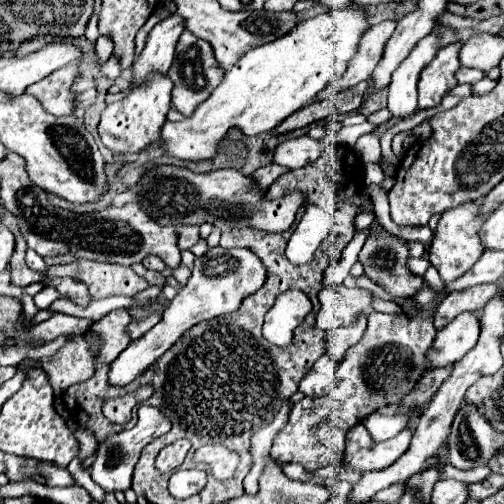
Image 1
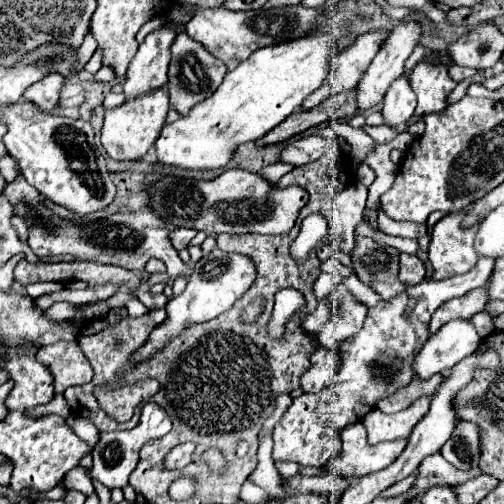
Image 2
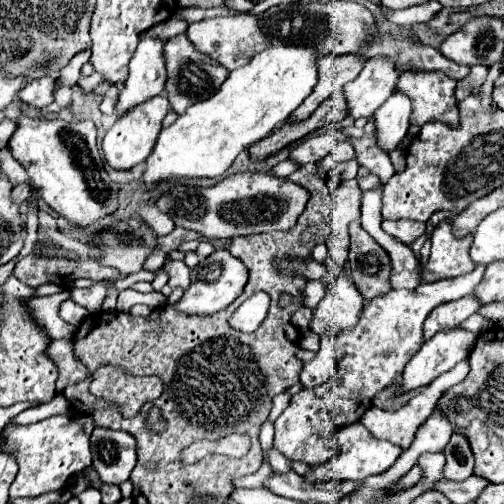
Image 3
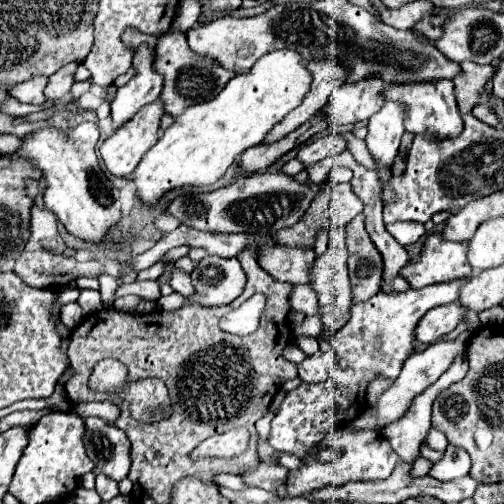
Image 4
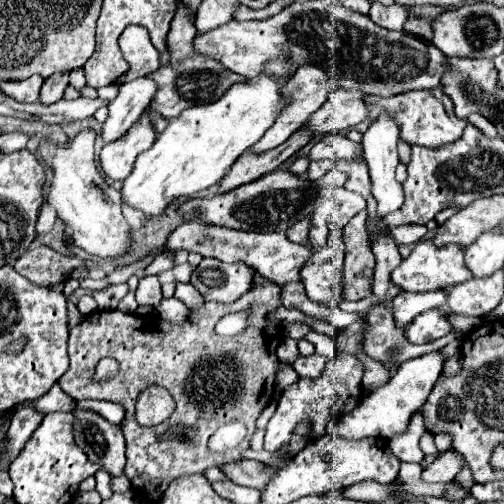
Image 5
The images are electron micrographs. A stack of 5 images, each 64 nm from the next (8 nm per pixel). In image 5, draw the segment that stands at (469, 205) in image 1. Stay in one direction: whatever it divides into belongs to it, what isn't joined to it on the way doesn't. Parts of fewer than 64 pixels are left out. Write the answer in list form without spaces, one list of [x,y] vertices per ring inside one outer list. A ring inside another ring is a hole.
[[[420,240],[412,250],[412,254],[406,260],[402,260],[402,264],[392,272],[392,282],[408,292],[428,292],[436,288],[448,288],[466,282],[470,278],[472,272],[464,264],[464,248],[456,244],[438,248],[432,240]]]

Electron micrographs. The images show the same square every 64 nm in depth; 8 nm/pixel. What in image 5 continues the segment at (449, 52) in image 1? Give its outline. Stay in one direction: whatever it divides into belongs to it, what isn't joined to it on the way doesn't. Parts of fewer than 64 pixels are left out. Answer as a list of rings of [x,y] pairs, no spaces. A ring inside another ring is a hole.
[[[442,86],[432,88],[432,90],[410,90],[410,92],[400,92],[390,98],[382,96],[370,96],[368,104],[372,104],[372,116],[376,118],[380,112],[390,112],[396,116],[400,124],[400,138],[406,140],[408,144],[420,144],[426,148],[438,148],[440,144],[454,142],[462,136],[466,120],[460,120],[454,114],[454,104],[452,100],[444,94]]]

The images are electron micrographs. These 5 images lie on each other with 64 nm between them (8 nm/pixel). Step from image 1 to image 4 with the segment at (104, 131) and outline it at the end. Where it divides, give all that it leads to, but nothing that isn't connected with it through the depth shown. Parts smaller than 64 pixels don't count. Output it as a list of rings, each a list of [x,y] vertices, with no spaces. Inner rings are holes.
[[[158,98],[150,104],[146,104],[144,108],[140,108],[136,112],[136,116],[132,116],[132,120],[124,122],[120,128],[114,130],[114,134],[110,138],[104,140],[104,144],[100,146],[100,154],[102,154],[102,160],[104,160],[106,168],[114,176],[132,174],[134,168],[140,164],[142,156],[158,142],[158,138],[160,138],[160,118],[162,116],[164,116],[164,102]]]

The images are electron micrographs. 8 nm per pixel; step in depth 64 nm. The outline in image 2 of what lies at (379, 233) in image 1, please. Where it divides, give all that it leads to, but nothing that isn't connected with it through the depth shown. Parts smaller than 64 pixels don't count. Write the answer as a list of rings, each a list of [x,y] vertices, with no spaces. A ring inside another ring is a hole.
[[[364,240],[352,252],[352,266],[358,278],[372,286],[384,300],[406,292],[406,284],[400,282],[400,252],[394,248],[380,248],[372,240]]]

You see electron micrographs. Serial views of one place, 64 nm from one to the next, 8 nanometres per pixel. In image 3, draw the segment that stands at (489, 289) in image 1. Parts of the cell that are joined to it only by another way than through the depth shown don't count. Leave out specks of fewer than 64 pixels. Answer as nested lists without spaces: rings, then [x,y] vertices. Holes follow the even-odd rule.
[[[464,296],[460,300],[440,304],[438,308],[432,310],[432,316],[428,316],[428,320],[424,322],[424,338],[430,340],[438,330],[462,324],[468,316],[478,312],[478,308],[480,300],[476,296]]]

